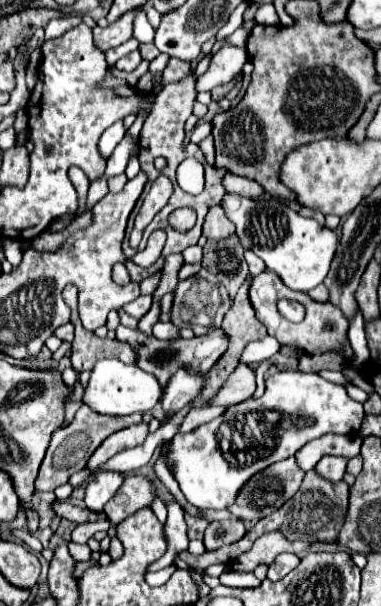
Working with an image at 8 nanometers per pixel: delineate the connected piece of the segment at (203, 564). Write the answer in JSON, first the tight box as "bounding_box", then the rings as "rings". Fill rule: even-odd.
{"bounding_box":[183,470,349,568],"rings":[[[311,470],[311,472],[307,472],[307,476],[305,476],[299,492],[293,496],[293,500],[289,500],[273,514],[259,520],[239,542],[227,544],[213,552],[203,552],[201,556],[183,552],[183,562],[187,562],[191,568],[207,568],[211,564],[231,564],[239,554],[247,552],[259,536],[263,536],[265,532],[271,532],[271,530],[281,530],[289,540],[301,538],[307,542],[335,542],[335,536],[337,536],[339,528],[343,526],[343,520],[347,514],[347,498],[349,498],[349,486],[345,482],[331,484],[331,482],[315,476],[315,472]]]}

